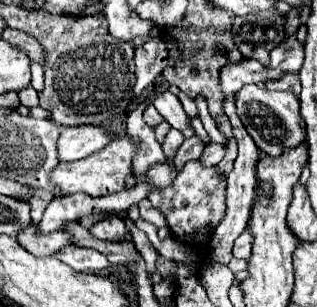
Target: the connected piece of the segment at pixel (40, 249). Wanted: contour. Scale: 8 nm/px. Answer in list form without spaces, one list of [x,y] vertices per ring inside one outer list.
[[[29,226],[27,230],[23,230],[17,238],[19,238],[19,244],[25,250],[29,250],[33,256],[55,256],[57,250],[73,244],[69,232],[65,232],[65,230],[51,232],[45,236],[37,236],[35,226]]]

